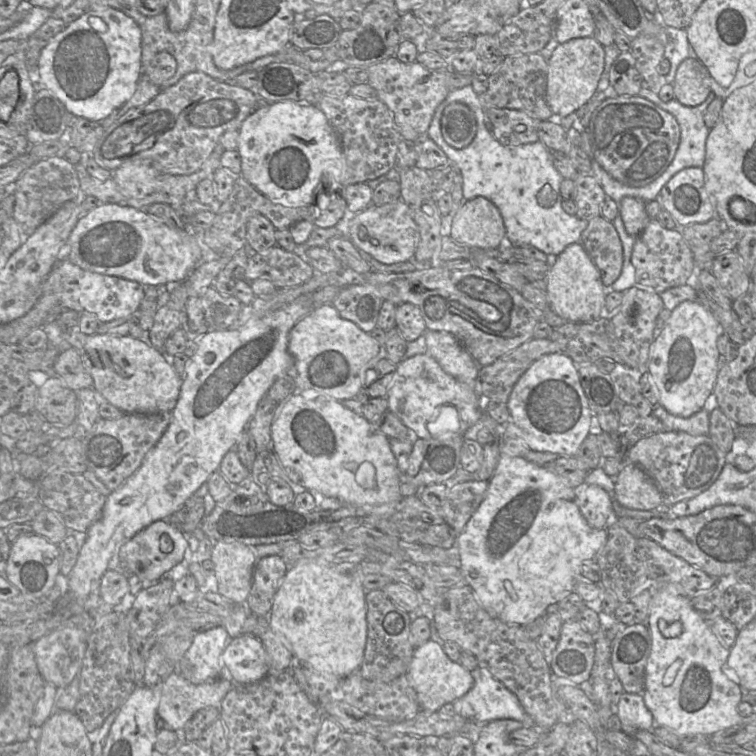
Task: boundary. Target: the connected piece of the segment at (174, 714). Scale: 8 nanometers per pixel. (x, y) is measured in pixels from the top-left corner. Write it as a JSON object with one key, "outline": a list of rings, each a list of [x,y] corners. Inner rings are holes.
{"outline":[[[176,671],[151,688],[153,688],[158,698],[158,716],[169,725],[170,729],[176,731],[184,729],[187,722],[200,709],[206,707],[219,708],[222,699],[233,686],[234,683],[228,676],[219,677],[201,684],[193,684]]]}

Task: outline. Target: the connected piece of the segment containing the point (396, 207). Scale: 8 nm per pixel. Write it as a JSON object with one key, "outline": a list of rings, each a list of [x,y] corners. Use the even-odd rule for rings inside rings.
{"outline":[[[402,199],[382,206],[371,204],[357,213],[349,223],[341,220],[337,227],[358,249],[382,264],[393,265],[414,257],[417,245],[417,225],[409,205]]]}

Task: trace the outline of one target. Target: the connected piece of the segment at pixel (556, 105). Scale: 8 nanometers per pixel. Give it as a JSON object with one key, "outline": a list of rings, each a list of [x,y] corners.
{"outline":[[[593,37],[559,44],[547,62],[546,102],[555,118],[577,111],[594,95],[604,69],[604,47]]]}

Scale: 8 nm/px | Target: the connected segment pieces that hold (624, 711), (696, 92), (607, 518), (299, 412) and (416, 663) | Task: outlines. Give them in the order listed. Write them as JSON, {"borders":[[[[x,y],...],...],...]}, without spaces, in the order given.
{"borders":[[[[624,692],[616,707],[622,731],[633,737],[639,730],[653,731],[654,719],[646,707],[643,694]]],[[[686,58],[675,75],[674,97],[689,107],[702,104],[710,93],[710,78],[707,69],[697,58]]],[[[583,482],[575,489],[577,505],[588,524],[595,529],[608,529],[610,525],[617,524],[617,518],[612,508],[608,493],[597,485]]],[[[294,392],[280,407],[271,426],[271,449],[288,472],[290,484],[297,490],[311,491],[319,497],[337,498],[344,504],[381,517],[391,517],[403,498],[397,461],[388,438],[377,431],[363,415],[357,415],[338,400],[318,396],[308,398]]],[[[432,639],[414,649],[407,676],[417,694],[420,710],[429,712],[437,712],[444,705],[454,703],[464,696],[474,683],[472,673],[460,663],[450,660],[442,646]]]]}

